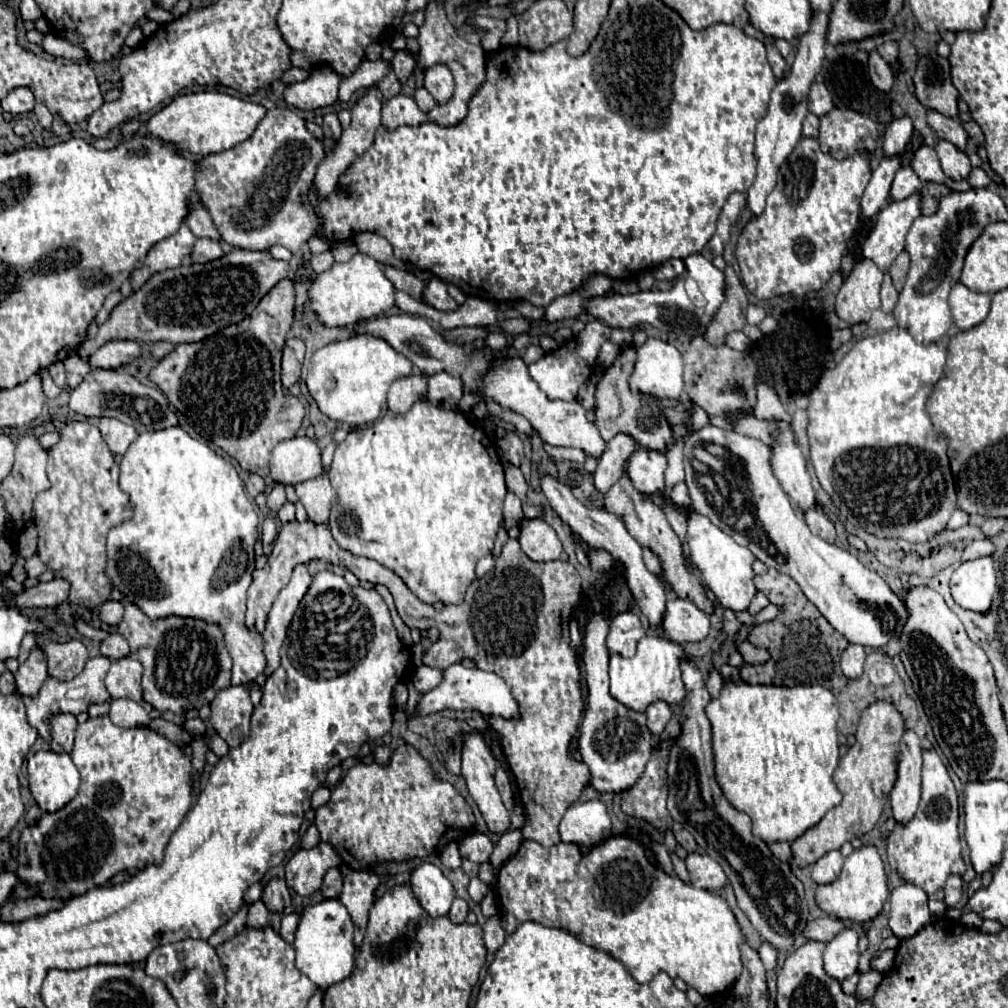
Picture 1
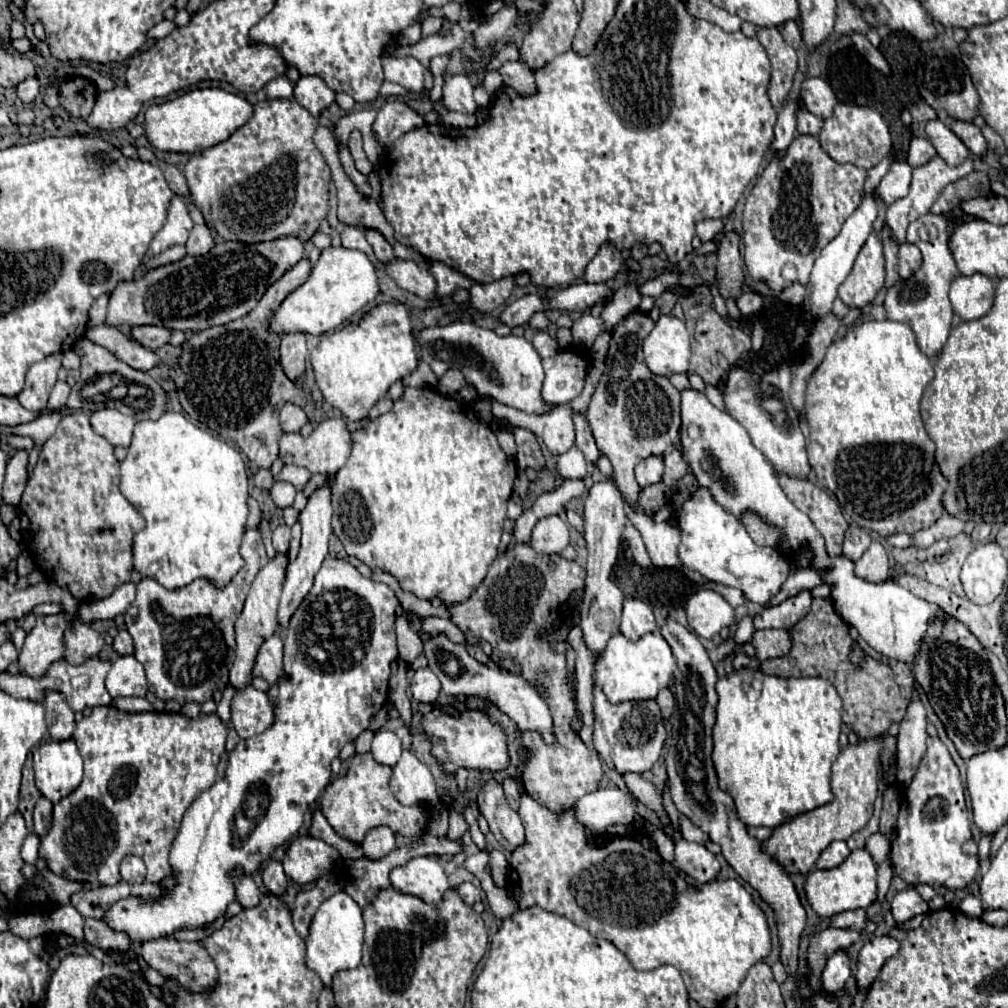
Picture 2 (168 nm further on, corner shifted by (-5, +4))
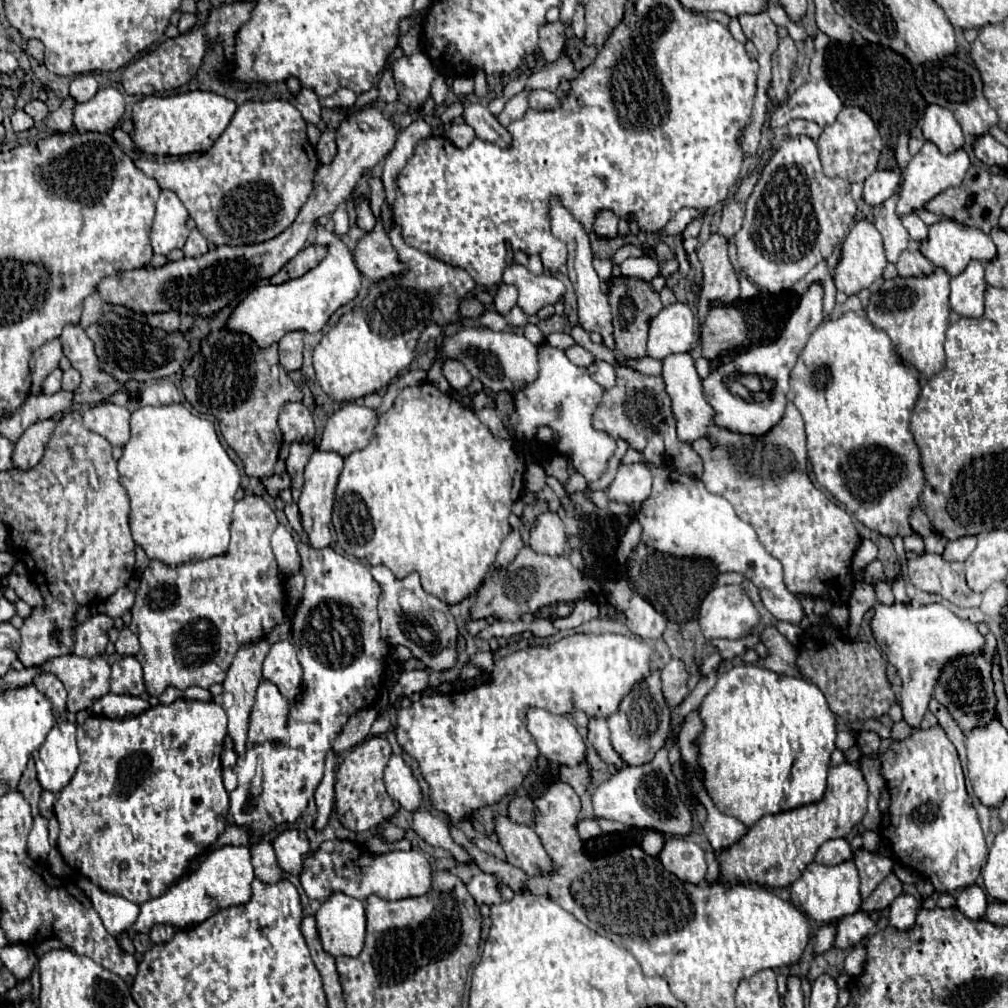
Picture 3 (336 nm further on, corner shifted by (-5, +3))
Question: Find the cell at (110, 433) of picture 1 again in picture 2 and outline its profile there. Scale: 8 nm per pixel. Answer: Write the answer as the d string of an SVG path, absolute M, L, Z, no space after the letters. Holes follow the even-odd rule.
M101 409L91 415L91 427L103 435L111 445L127 447L131 443L131 435L135 429L135 419L123 415L115 409Z

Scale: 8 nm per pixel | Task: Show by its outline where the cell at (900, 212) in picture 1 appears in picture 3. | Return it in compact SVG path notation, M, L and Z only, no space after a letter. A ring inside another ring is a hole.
M925 142L923 148L919 150L919 154L915 154L907 166L905 184L903 184L899 202L897 202L897 214L903 216L903 214L909 214L913 210L919 210L925 206L925 202L929 202L931 198L935 198L943 190L947 190L951 186L959 186L969 164L971 164L969 154L963 148L959 148L951 154L941 154L933 142Z

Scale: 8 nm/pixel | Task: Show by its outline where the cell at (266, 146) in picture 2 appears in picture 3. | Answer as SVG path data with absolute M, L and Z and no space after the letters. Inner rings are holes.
M271 100L271 102L245 102L245 104L241 104L241 106L237 108L237 112L233 114L229 126L225 128L225 132L219 136L219 140L213 144L211 150L207 150L207 152L203 153L190 154L189 158L182 158L181 160L170 159L166 162L151 160L151 158L143 156L143 158L139 158L135 164L137 164L147 176L155 178L157 184L159 184L161 188L173 190L173 192L179 196L179 200L181 200L181 202L185 204L185 208L189 210L189 216L195 220L199 232L201 232L211 244L217 244L217 246L223 246L223 244L227 244L227 246L259 244L259 242L265 242L265 240L269 240L269 238L275 238L275 236L281 234L287 226L291 226L291 222L297 218L301 206L307 202L307 198L309 198L309 194L311 194L311 190L313 190L313 174L315 174L315 170L317 170L317 166L319 166L319 160L317 160L317 156L315 156L315 148L313 148L313 146L309 144L309 140L307 140L305 126L307 126L305 120L301 118L299 110L297 110L291 102L283 102L283 100Z

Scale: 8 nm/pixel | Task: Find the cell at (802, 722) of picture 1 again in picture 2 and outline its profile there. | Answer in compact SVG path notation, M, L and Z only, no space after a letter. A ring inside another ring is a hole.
M741 669L741 671L733 671L725 677L721 677L717 681L717 695L719 695L719 705L717 705L717 723L713 727L713 763L717 769L717 777L719 777L719 785L725 793L729 793L735 801L737 807L737 815L741 817L741 821L745 821L745 825L749 827L779 827L783 823L787 823L789 819L813 811L829 801L833 801L833 793L829 789L829 779L831 779L831 765L837 759L837 755L841 753L839 747L839 733L842 727L842 711L843 701L841 695L837 693L837 689L833 687L831 681L821 679L821 677L807 677L807 679L785 679L785 677L773 677L773 675L765 675L757 669Z

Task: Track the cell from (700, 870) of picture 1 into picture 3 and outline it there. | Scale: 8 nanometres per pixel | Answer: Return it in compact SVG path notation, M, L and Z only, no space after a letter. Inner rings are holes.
M667 838L657 858L667 872L675 874L683 882L701 884L707 874L705 852L685 838Z

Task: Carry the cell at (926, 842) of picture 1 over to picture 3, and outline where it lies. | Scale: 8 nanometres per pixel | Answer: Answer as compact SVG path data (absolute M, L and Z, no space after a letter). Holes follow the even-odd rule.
M933 726L929 730L915 730L901 742L891 742L889 750L881 754L879 772L885 780L885 792L879 798L879 808L885 808L881 820L881 838L891 848L893 858L927 876L937 892L953 892L975 884L989 850L977 810L965 790L965 778L957 750L947 738L945 730L941 726Z

